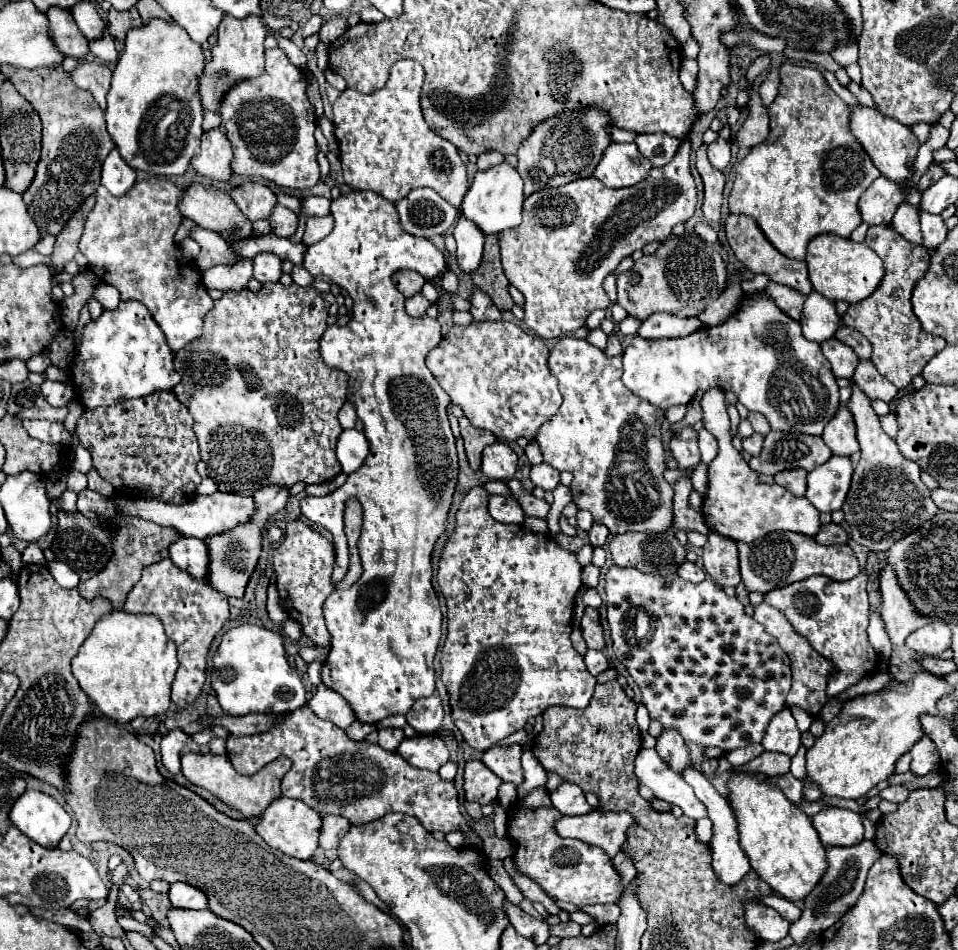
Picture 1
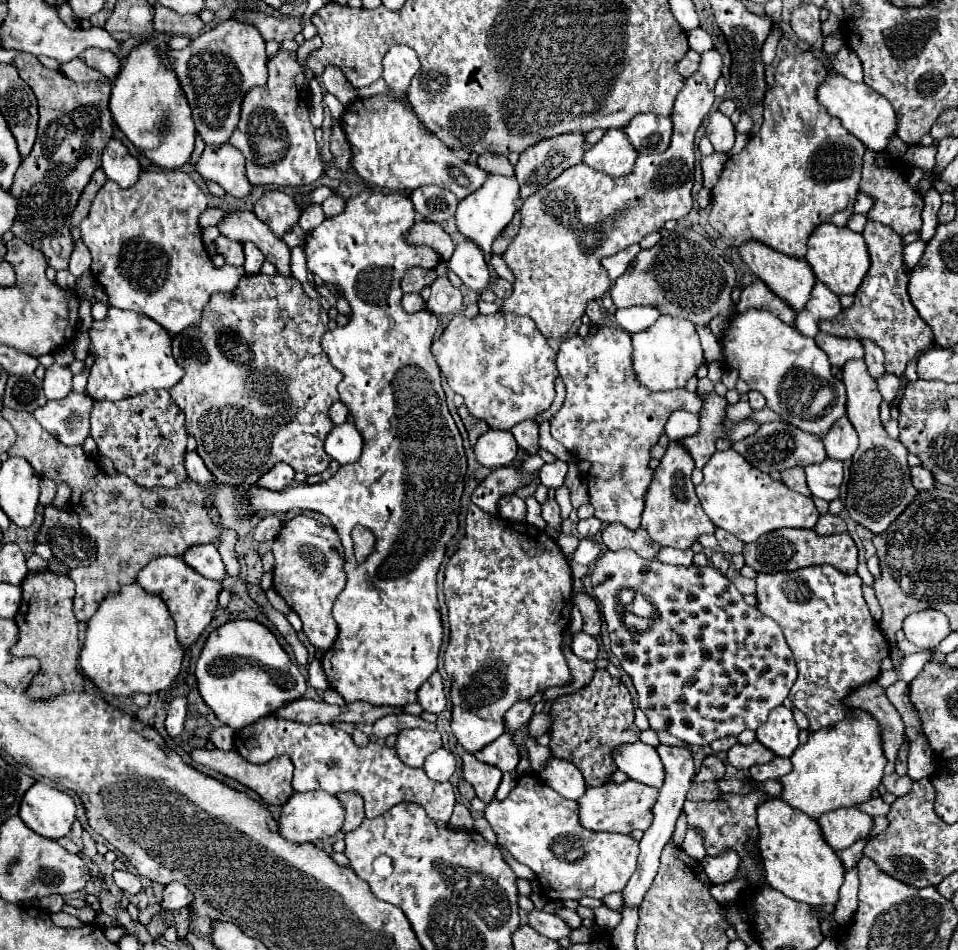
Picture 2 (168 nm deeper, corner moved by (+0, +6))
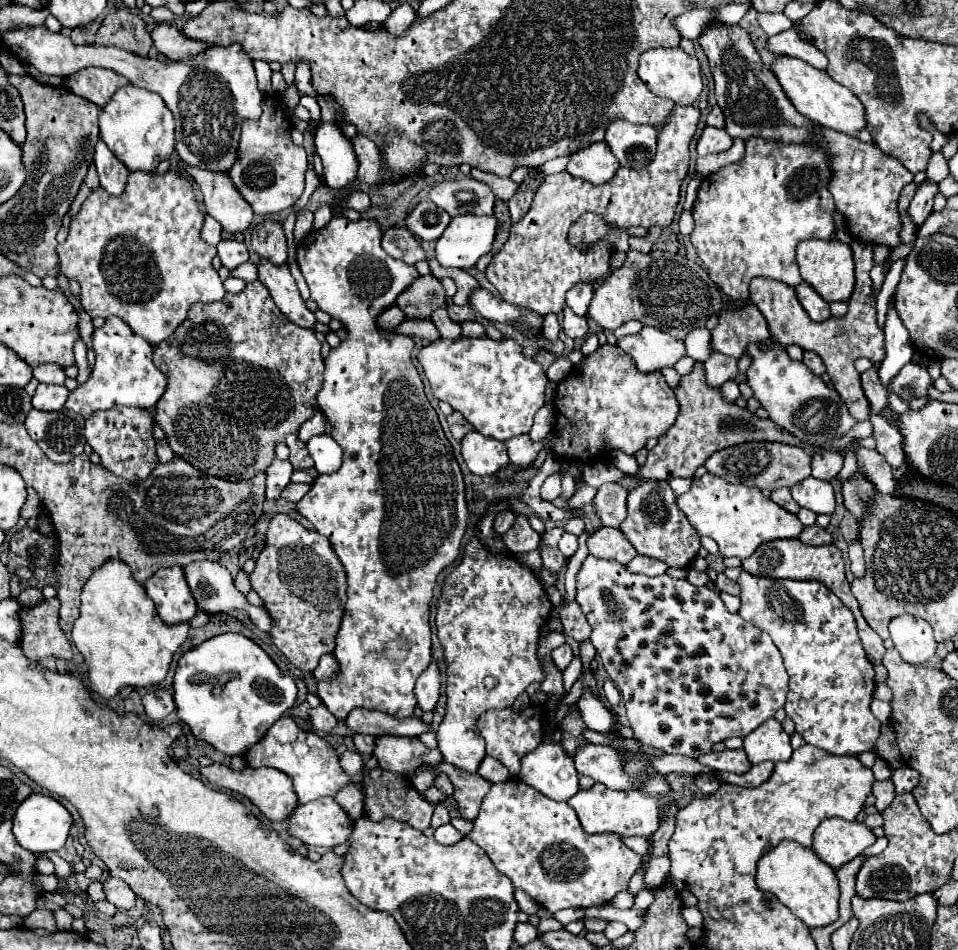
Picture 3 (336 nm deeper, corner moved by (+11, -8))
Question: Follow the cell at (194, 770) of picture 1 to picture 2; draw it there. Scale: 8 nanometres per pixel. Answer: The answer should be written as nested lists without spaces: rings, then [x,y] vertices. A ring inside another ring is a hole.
[[[201,748],[201,750],[193,750],[193,752],[191,752],[191,758],[193,758],[195,762],[199,762],[199,764],[211,768],[211,770],[215,770],[215,772],[227,774],[229,778],[233,778],[233,780],[237,780],[237,782],[249,786],[251,790],[255,790],[255,792],[265,800],[265,804],[283,806],[285,800],[289,800],[291,794],[293,794],[293,786],[291,786],[293,764],[291,764],[291,758],[285,756],[285,754],[283,754],[283,756],[275,756],[275,760],[269,760],[267,764],[251,764],[251,762],[243,760],[243,758],[239,756],[239,752],[235,752],[235,750],[225,752],[225,750],[217,750],[217,748],[215,748],[215,750],[205,750],[205,748]]]

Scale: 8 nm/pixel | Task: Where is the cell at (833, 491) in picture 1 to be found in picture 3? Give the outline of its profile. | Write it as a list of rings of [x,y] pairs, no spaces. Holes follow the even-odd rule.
[[[814,476],[792,486],[794,500],[816,514],[832,514],[834,512],[834,490],[830,482],[816,480]]]

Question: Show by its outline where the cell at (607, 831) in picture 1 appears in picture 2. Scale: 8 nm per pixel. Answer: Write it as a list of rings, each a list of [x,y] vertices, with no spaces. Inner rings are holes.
[[[625,780],[623,784],[605,782],[597,788],[587,788],[587,792],[579,798],[579,816],[581,824],[593,832],[621,832],[631,834],[633,830],[647,830],[653,820],[653,804],[659,796],[657,788],[643,786],[635,780]]]

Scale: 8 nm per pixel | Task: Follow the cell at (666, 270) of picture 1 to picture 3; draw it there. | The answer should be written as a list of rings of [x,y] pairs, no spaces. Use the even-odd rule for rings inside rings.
[[[630,250],[626,262],[596,288],[588,306],[588,314],[604,330],[612,332],[628,320],[640,320],[644,326],[660,328],[680,340],[684,340],[694,328],[704,328],[710,316],[720,310],[722,292],[710,280],[708,270],[690,262],[684,254],[664,250],[652,250],[648,254]]]

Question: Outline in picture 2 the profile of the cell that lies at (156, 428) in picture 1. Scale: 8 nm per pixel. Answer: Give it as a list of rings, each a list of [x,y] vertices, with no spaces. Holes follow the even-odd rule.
[[[151,390],[119,402],[95,402],[91,412],[91,436],[99,452],[113,460],[115,468],[145,488],[175,488],[187,478],[183,458],[187,452],[185,416],[173,404],[167,390]]]

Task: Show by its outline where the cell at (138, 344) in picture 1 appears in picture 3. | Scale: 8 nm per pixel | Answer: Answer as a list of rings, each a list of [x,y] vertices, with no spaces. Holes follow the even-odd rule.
[[[116,316],[106,318],[104,326],[92,334],[92,350],[96,354],[96,366],[88,382],[72,390],[66,400],[66,408],[82,418],[88,418],[96,410],[110,410],[112,406],[136,406],[150,410],[166,392],[168,378],[152,362],[154,346],[132,334],[124,320]]]

